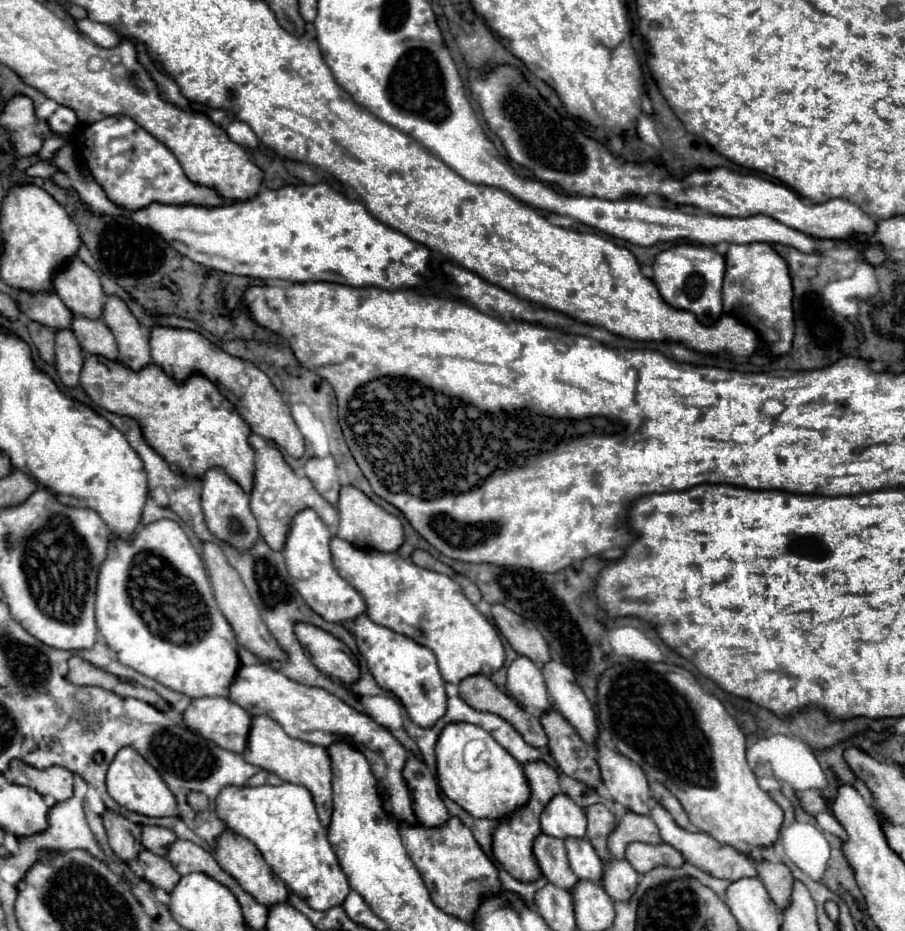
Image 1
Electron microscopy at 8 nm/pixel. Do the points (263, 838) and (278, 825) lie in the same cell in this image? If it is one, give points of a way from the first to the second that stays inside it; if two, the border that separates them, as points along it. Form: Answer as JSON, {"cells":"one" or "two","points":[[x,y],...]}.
{"cells":"one","points":[[264,840]]}

